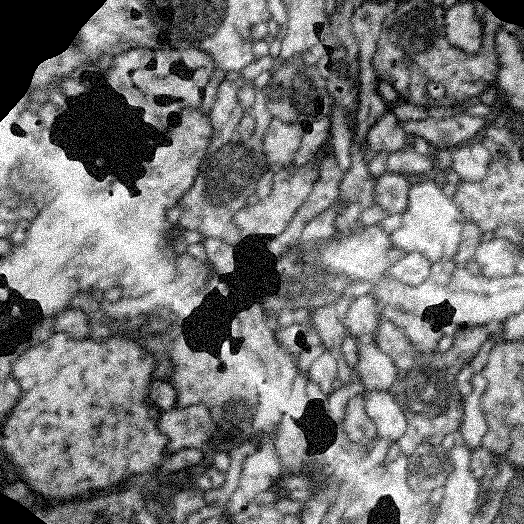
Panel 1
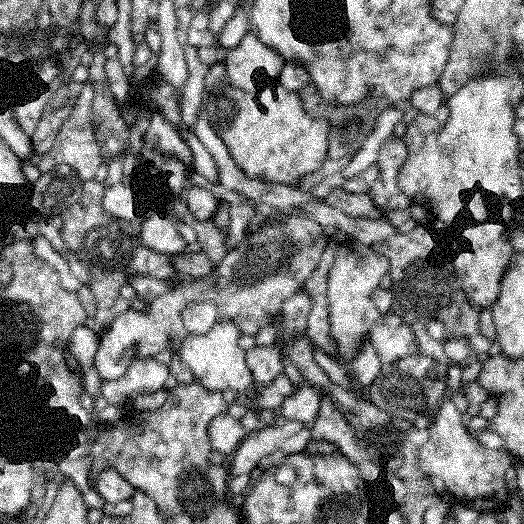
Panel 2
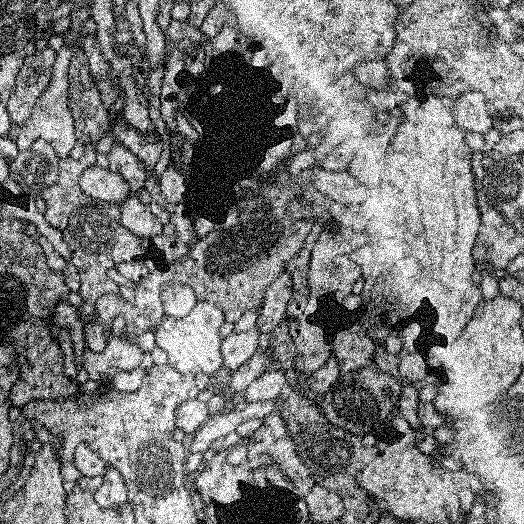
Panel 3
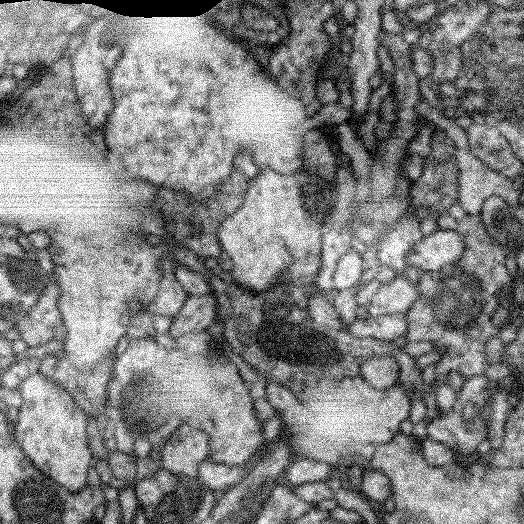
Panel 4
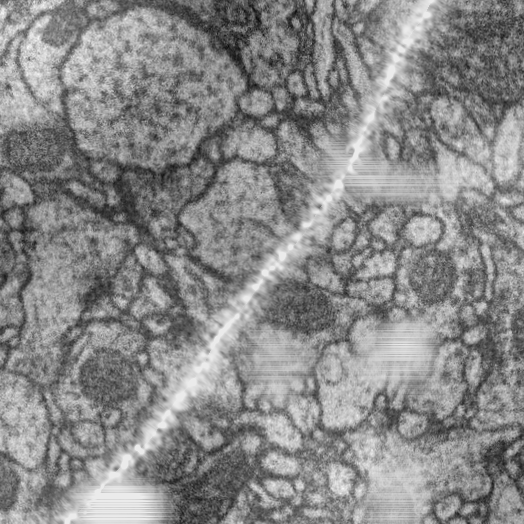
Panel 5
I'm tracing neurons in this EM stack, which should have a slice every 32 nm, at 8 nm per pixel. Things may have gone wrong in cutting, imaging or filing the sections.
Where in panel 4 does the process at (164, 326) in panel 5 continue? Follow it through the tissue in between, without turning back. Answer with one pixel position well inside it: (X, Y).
(194, 344)

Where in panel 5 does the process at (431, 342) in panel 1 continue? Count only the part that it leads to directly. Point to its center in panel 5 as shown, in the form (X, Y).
(396, 314)

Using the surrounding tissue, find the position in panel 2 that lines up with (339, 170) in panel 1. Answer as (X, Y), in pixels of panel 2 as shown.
(321, 351)

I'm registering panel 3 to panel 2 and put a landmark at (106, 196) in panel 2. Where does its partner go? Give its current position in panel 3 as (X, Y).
(84, 177)

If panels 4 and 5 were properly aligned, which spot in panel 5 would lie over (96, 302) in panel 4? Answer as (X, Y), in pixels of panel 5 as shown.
(58, 285)

